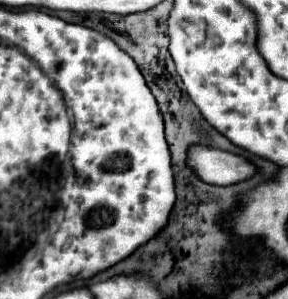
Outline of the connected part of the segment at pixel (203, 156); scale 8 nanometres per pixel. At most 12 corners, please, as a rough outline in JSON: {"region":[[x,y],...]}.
{"region":[[205,145],[187,165],[211,185],[241,183],[257,173],[245,157]]}

